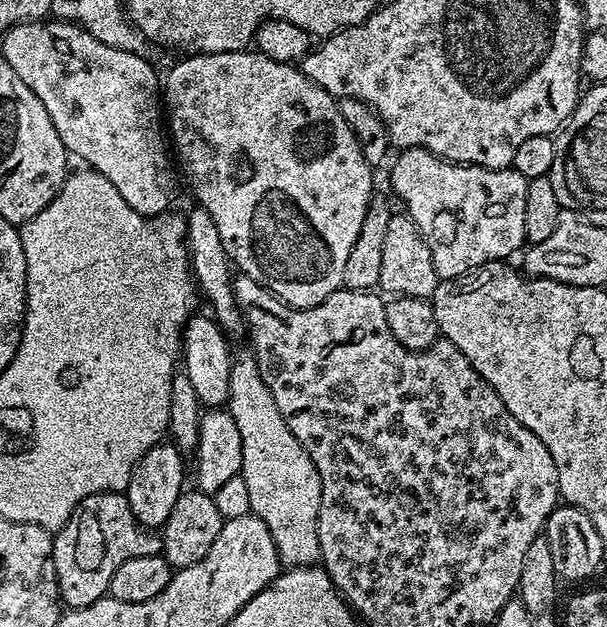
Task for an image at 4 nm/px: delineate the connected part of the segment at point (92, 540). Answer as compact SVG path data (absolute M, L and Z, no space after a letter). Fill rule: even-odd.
M126 492L83 497L53 537L51 554L60 602L68 610L89 607L94 601L108 596L113 571L117 571L125 559L133 559L137 555L160 555L162 547L162 536L144 527L133 515Z

